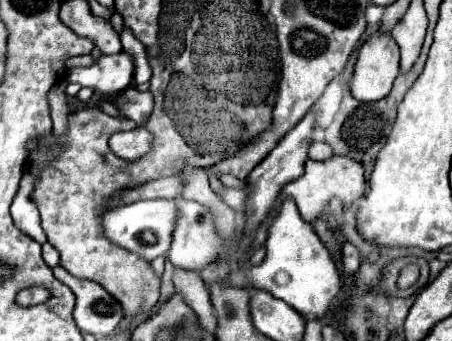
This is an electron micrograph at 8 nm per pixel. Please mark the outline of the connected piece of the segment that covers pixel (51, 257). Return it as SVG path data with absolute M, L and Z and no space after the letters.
M49 242L42 245L42 257L51 268L57 266L60 261L59 252Z

